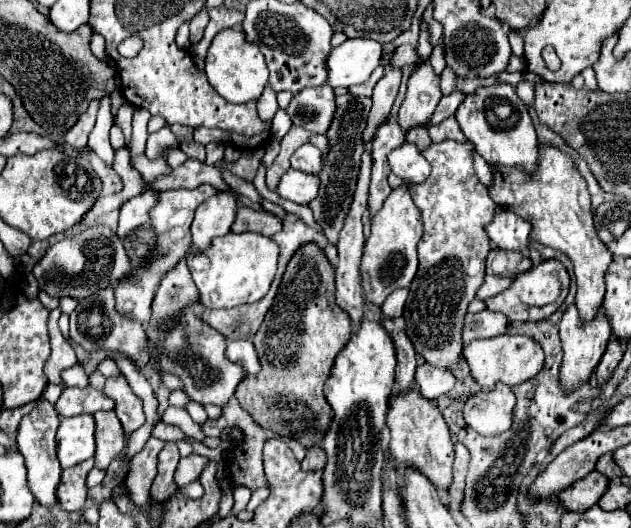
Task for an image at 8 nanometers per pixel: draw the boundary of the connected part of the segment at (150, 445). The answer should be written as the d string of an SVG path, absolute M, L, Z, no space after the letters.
M150 437L146 447L130 461L130 473L126 477L126 485L132 495L132 501L138 503L140 507L146 507L146 499L150 495L150 485L156 477L156 459L164 445L166 445L164 441Z

